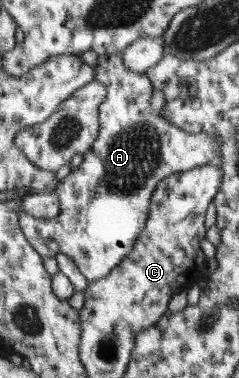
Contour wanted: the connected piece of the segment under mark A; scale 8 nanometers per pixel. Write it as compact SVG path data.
M122 52L99 56L93 69L95 80L101 81L108 90L108 95L100 107L101 132L98 134L98 140L89 152L83 154L82 163L53 189L61 204L59 215L53 217L53 220L21 220L27 241L30 241L43 259L53 259L59 253L65 253L75 261L78 271L87 279L87 285L110 276L115 267L129 255L134 243L146 228L146 221L150 217L151 197L162 180L173 173L189 171L201 165L220 165L222 155L219 153L222 146L214 136L205 133L186 133L151 108L150 101L154 96L153 82L145 72L140 74L126 69Z

